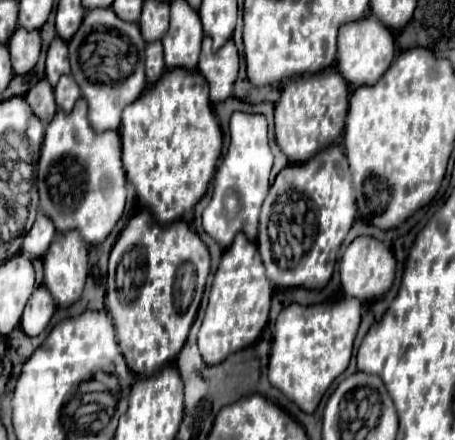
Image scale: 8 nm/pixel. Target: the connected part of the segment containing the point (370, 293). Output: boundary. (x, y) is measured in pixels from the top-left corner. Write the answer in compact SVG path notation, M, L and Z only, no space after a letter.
M359 236L347 246L347 250L341 258L341 264L339 264L339 274L341 274L343 292L347 296L357 298L361 302L371 302L371 300L385 296L389 292L389 288L393 286L395 258L393 258L391 250L383 242L379 242L377 238Z

